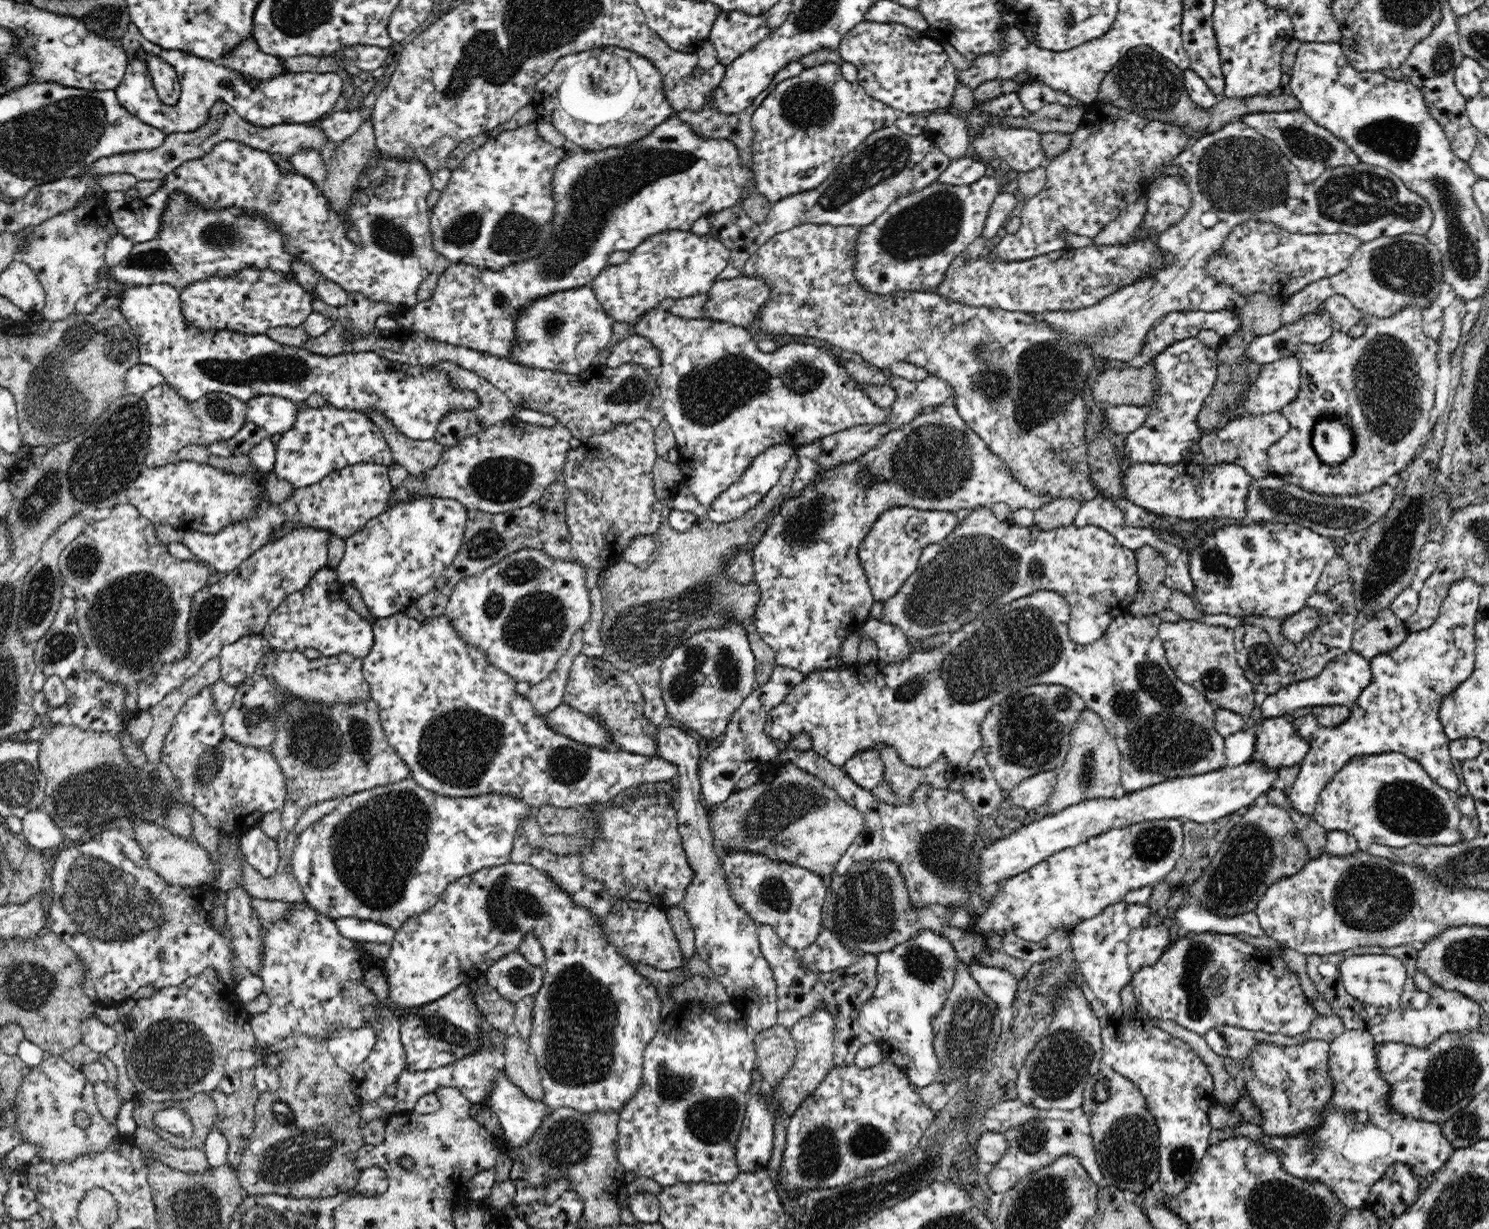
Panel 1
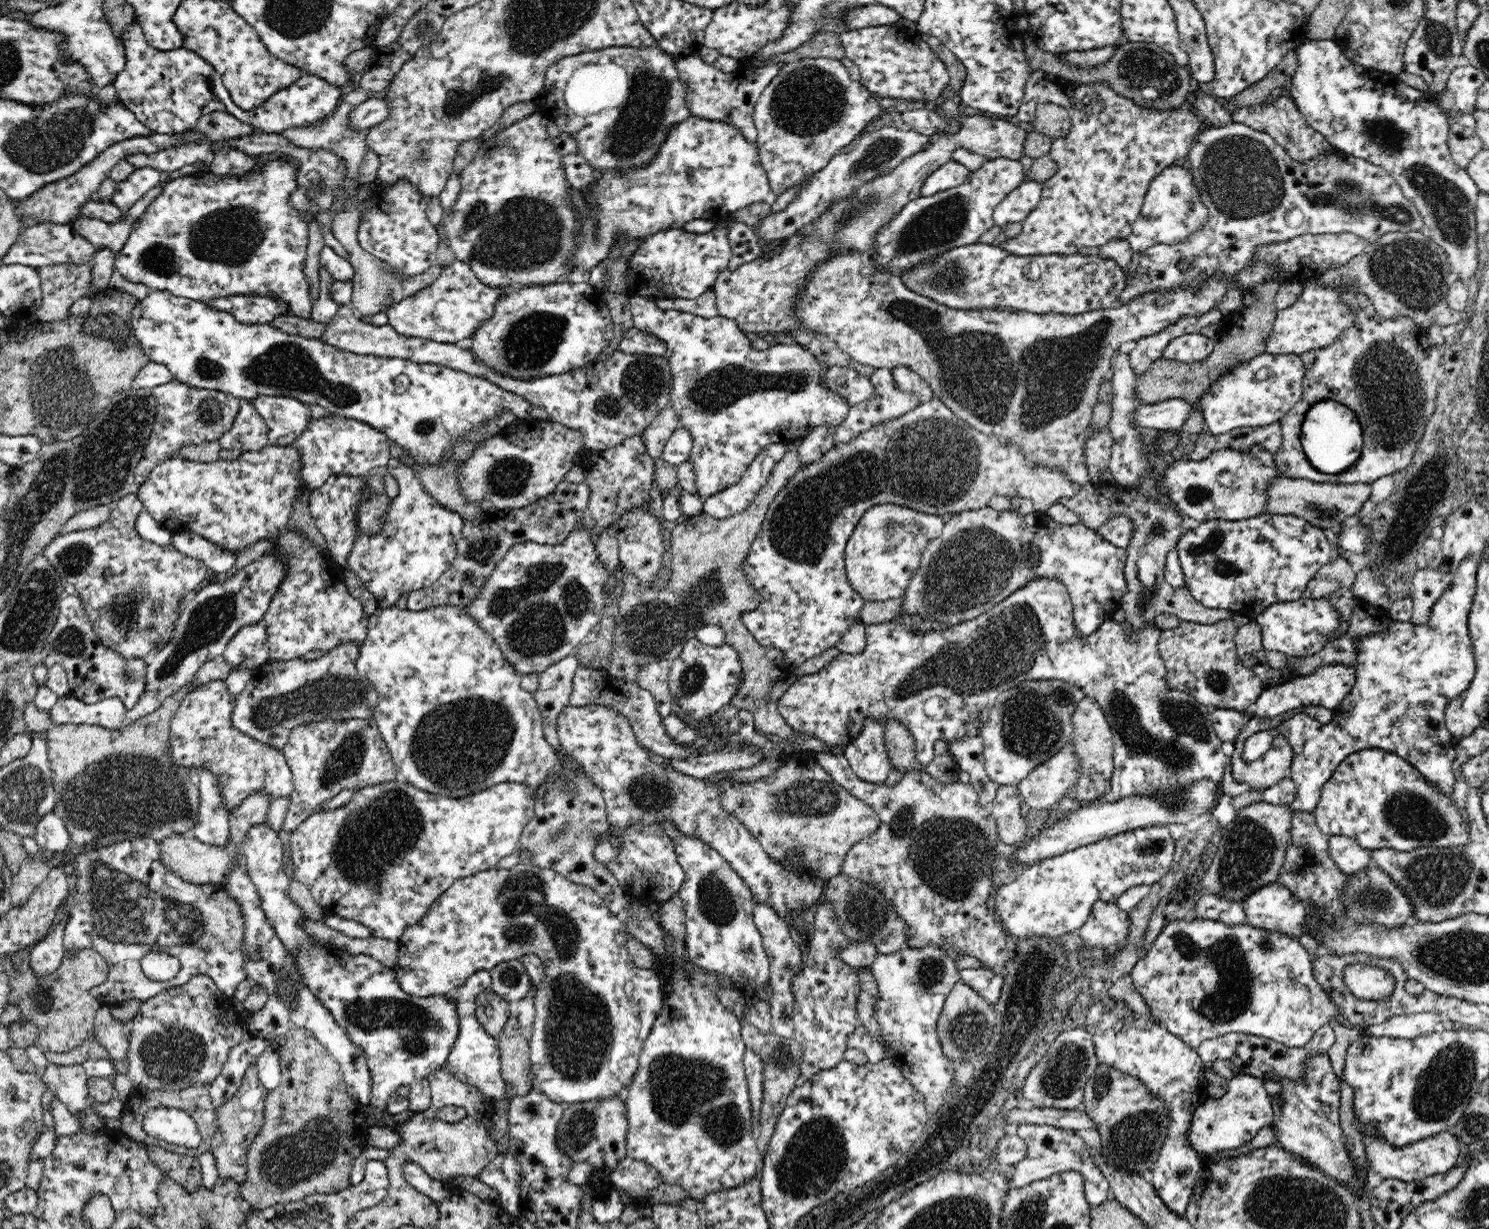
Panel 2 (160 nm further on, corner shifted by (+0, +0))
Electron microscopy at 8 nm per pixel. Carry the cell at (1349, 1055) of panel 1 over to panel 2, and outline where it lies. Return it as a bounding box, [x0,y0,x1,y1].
[1361,1130,1460,1182]

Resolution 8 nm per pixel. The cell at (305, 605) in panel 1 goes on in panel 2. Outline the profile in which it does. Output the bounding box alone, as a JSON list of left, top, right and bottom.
[137,443,369,661]

